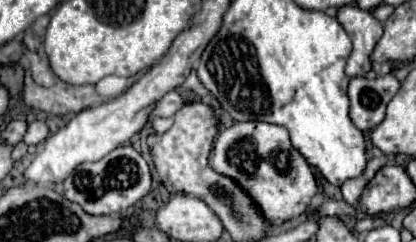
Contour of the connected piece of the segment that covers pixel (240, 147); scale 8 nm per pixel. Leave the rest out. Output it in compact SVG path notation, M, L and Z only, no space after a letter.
M252 120L236 122L230 128L224 128L214 144L212 168L236 180L262 208L268 222L300 216L306 212L312 196L318 190L308 162L296 148L292 148L288 130L278 124Z

